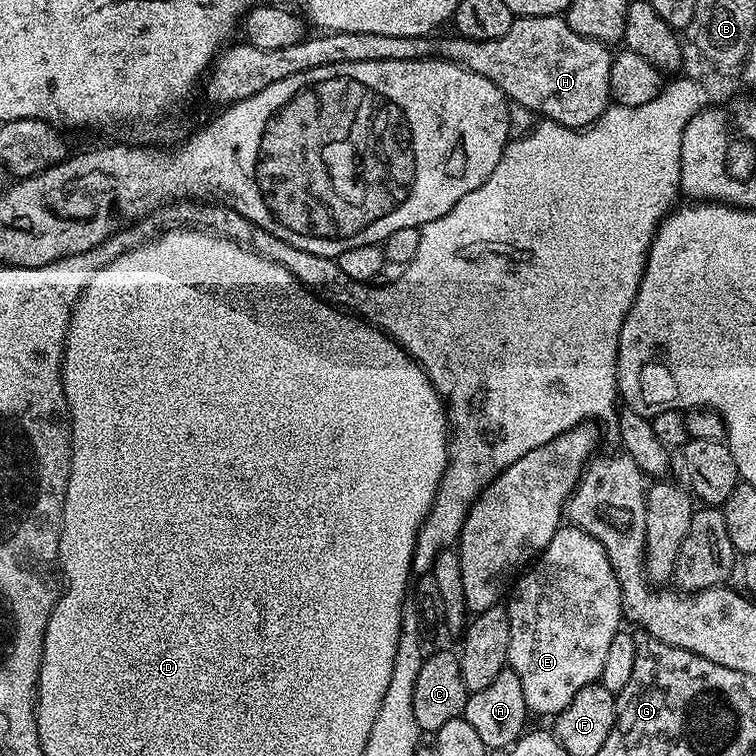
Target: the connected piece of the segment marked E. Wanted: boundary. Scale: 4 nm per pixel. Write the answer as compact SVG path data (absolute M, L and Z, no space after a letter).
M561 526L531 567L511 585L507 600L510 618L508 667L522 678L522 695L526 697L529 713L555 718L570 706L570 702L574 702L578 690L599 681L610 641L616 632L621 631L624 607L614 566L600 540L581 528Z

